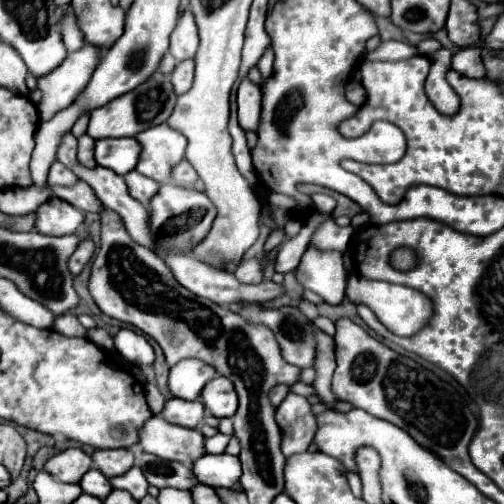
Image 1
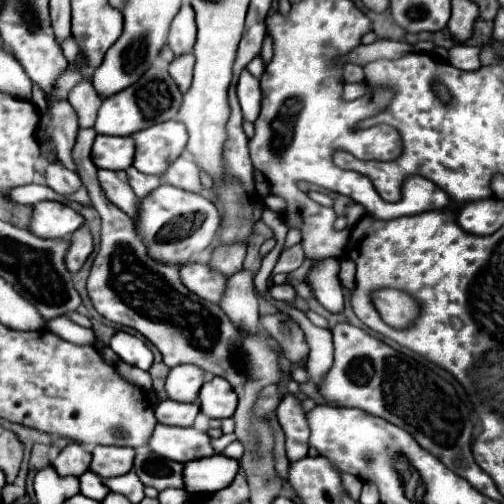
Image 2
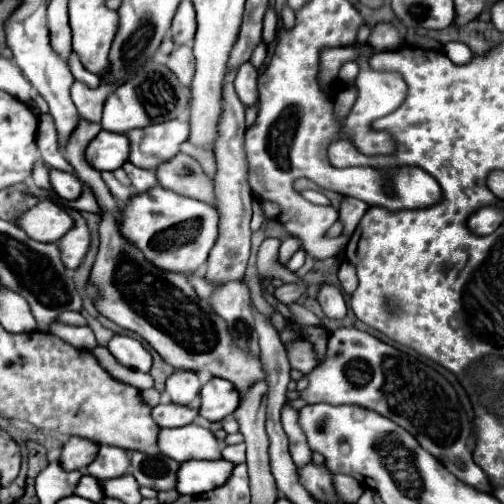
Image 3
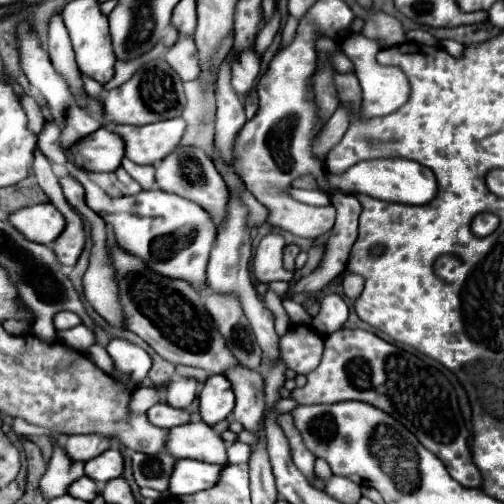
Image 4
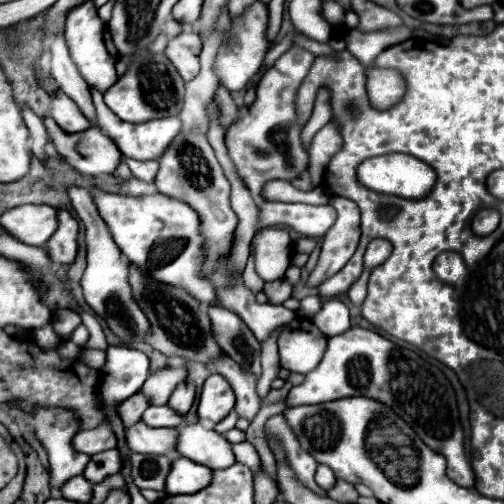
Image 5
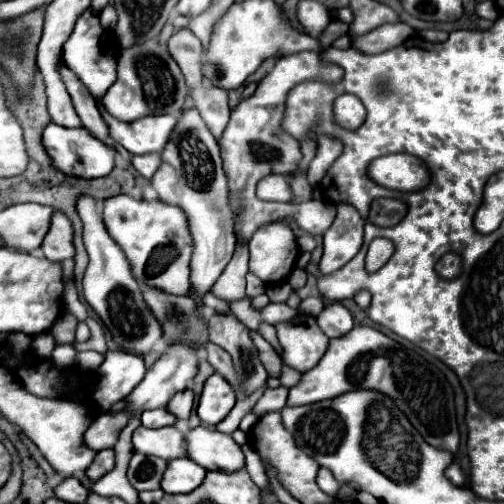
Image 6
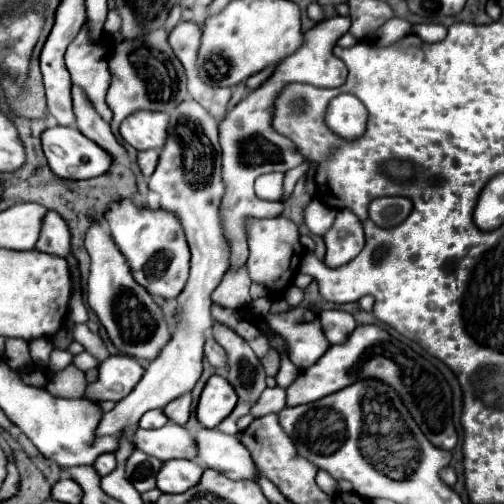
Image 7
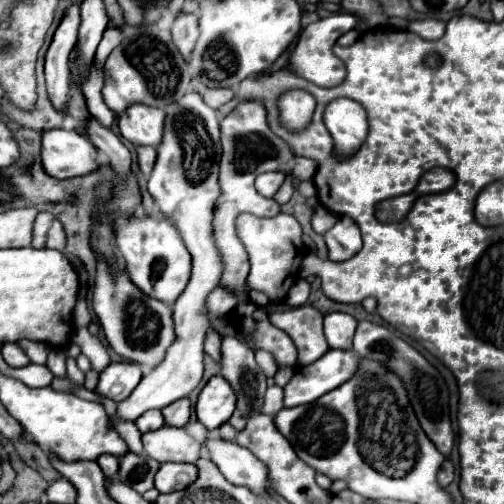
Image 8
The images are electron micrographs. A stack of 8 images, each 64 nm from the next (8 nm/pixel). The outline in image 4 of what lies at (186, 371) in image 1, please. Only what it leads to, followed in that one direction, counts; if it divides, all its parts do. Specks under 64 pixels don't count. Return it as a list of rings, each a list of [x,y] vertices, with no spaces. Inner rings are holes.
[[[174,378],[168,382],[166,394],[168,394],[168,404],[176,406],[176,408],[188,408],[190,402],[196,398],[198,394],[198,386],[200,382],[196,382],[196,378]]]

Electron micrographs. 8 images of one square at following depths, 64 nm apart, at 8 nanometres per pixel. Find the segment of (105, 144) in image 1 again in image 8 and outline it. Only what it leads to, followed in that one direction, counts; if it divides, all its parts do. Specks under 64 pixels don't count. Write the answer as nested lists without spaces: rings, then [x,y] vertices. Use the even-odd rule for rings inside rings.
[[[54,128],[54,130],[46,130],[42,134],[42,164],[50,176],[54,176],[54,174],[86,176],[100,168],[100,156],[98,156],[98,148],[84,134],[80,134],[76,130]]]

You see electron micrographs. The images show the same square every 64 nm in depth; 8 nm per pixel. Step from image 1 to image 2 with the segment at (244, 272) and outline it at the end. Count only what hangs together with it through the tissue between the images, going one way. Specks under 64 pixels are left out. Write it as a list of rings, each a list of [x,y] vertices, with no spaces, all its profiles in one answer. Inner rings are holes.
[[[242,268],[228,280],[228,292],[220,308],[228,312],[230,320],[244,332],[254,334],[260,330],[258,322],[258,298],[254,296],[254,276],[256,272]]]

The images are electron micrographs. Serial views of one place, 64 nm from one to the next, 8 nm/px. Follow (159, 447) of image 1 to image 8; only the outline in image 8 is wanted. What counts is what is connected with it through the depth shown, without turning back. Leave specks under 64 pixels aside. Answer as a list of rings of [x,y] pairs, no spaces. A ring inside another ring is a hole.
[[[206,438],[204,448],[208,458],[218,466],[224,478],[236,486],[248,486],[256,494],[264,494],[268,488],[268,472],[264,464],[248,452],[248,448],[224,438]]]

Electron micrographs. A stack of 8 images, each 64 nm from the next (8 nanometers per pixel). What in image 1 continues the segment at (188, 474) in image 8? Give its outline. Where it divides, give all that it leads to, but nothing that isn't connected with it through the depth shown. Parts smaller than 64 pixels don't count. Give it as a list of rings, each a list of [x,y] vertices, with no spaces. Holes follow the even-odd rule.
[[[206,454],[192,464],[192,472],[200,484],[212,488],[232,488],[240,482],[242,476],[240,460],[230,454],[218,454],[218,456]]]

